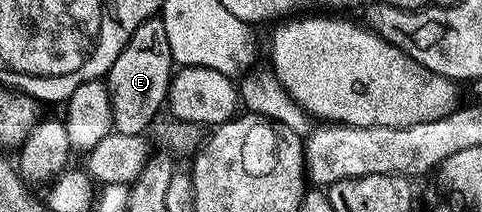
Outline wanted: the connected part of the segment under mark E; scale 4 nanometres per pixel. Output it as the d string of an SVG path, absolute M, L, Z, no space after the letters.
M160 16L147 18L134 36L130 36L126 48L122 48L106 75L108 104L112 110L111 129L117 134L144 134L156 113L165 109L173 73L174 61L163 20Z

